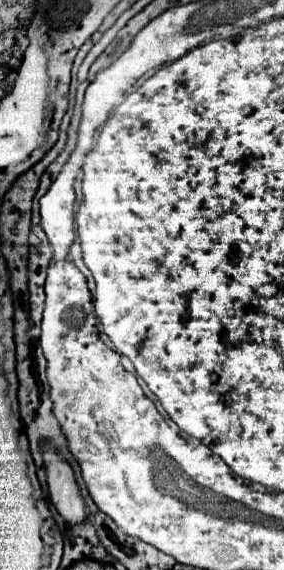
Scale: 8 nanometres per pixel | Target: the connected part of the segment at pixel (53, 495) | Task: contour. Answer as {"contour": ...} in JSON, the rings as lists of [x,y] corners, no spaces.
{"contour":[[[43,445],[43,459],[47,467],[47,485],[49,485],[49,499],[65,519],[67,525],[83,525],[89,519],[87,507],[75,483],[73,469],[67,461],[63,461],[49,445]]]}

